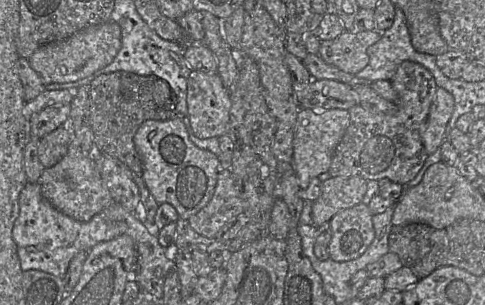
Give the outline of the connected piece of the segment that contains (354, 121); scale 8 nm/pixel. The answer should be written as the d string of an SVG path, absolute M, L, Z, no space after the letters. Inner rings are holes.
M404 61L390 82L398 96L396 113L374 112L361 105L349 109L349 125L336 147L329 169L332 177L357 176L367 181L388 179L406 185L423 167L429 155L425 151L422 135L438 88L436 81L431 72L421 64Z

